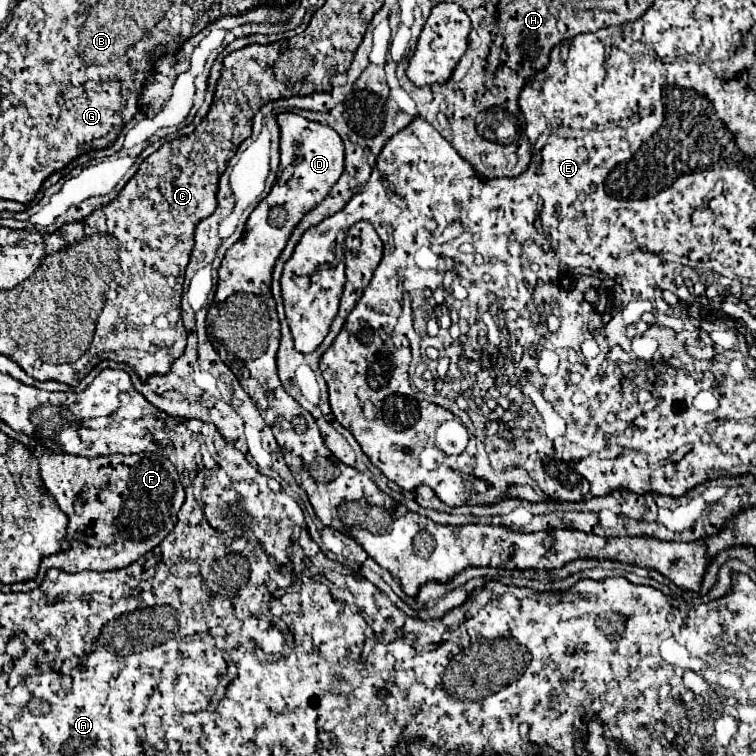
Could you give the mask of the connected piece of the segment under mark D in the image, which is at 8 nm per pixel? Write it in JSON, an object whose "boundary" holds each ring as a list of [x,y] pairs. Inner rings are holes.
{"boundary":[[[283,112],[277,116],[281,128],[281,170],[293,166],[295,172],[287,184],[277,184],[267,198],[259,202],[253,214],[247,220],[245,234],[235,242],[219,268],[219,284],[215,294],[215,306],[223,306],[231,296],[245,292],[255,294],[257,298],[271,300],[271,270],[287,246],[291,230],[301,222],[301,218],[311,212],[333,188],[339,176],[345,170],[345,148],[341,136],[319,122],[307,120],[293,112]],[[279,208],[279,210],[277,210]]]}

